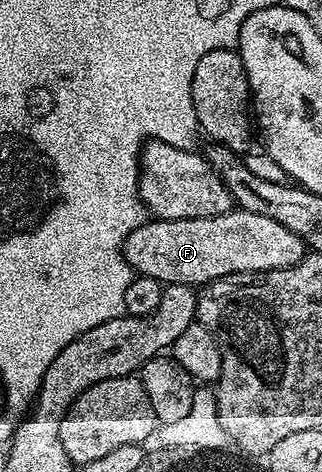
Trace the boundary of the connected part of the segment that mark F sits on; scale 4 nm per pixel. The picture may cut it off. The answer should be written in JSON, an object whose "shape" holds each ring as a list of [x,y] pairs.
{"shape":[[[232,209],[213,217],[152,218],[133,229],[123,244],[123,255],[132,272],[164,285],[206,285],[221,276],[241,272],[280,271],[299,263],[306,254],[306,244],[291,229],[271,217],[242,209]]]}

